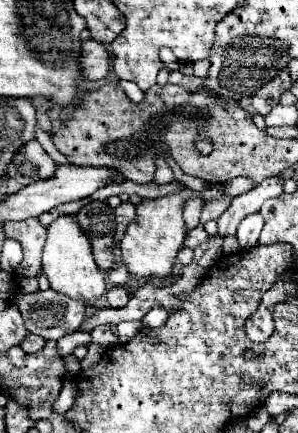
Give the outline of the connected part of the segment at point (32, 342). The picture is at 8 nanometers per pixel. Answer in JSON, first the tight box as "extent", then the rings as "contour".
{"extent":[21,335,45,353],"contour":[[[27,335],[25,339],[23,339],[23,343],[21,343],[21,349],[25,351],[25,353],[39,353],[41,349],[45,347],[45,339],[41,339],[41,337],[37,337],[37,335]]]}

